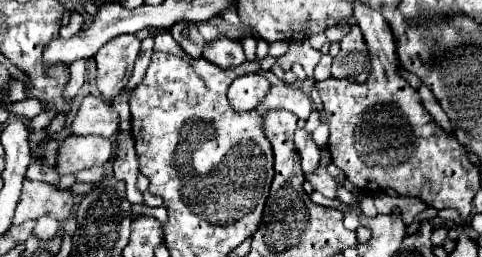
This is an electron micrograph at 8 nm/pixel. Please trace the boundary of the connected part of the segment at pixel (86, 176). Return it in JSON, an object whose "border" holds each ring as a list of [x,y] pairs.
{"border":[[[94,166],[76,173],[76,182],[98,183],[106,175],[105,166]]]}

